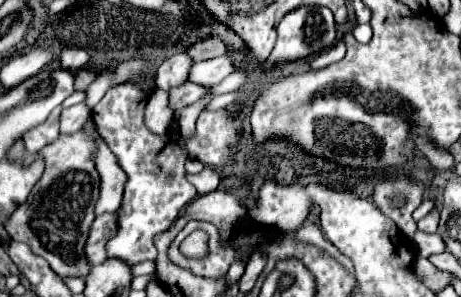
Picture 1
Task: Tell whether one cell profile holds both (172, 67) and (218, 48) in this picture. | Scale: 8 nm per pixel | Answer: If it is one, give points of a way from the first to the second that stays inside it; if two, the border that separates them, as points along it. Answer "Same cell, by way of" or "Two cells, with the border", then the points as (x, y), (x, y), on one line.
Two cells, with the border (186, 52), (191, 57), (191, 60), (194, 63)

